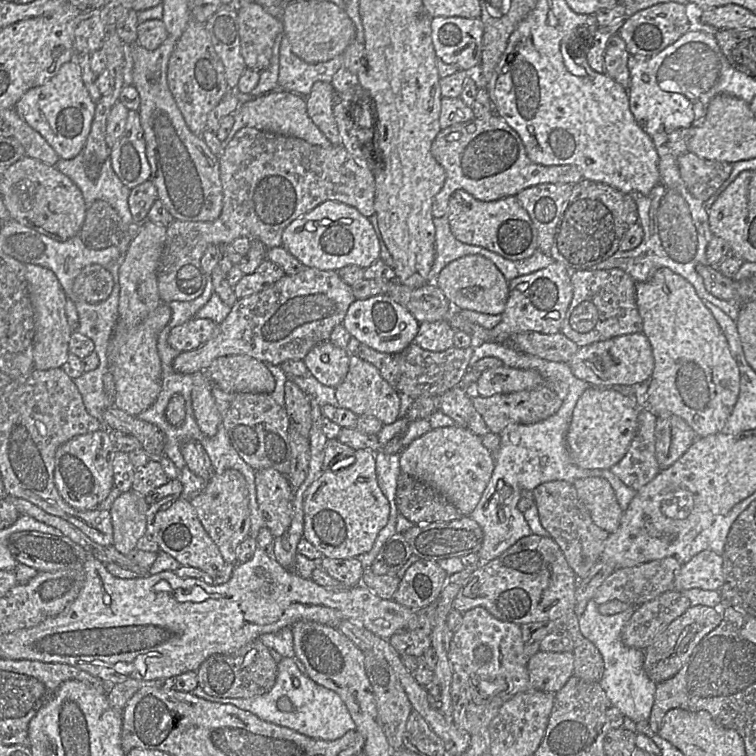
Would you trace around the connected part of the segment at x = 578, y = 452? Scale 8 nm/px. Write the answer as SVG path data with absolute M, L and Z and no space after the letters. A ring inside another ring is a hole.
M593 386L578 399L566 435L569 455L574 463L584 469L610 469L626 454L638 426L638 407L633 396L627 396L610 386Z

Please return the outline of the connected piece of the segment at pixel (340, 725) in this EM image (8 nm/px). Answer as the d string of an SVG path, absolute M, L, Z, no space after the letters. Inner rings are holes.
M295 656L282 657L277 663L278 672L275 684L263 695L250 698L221 698L207 694L201 687L196 687L191 693L210 702L232 704L256 715L263 721L292 729L314 739L332 741L350 730L355 730L355 723L341 697L333 690L317 684L304 671L301 671L295 658ZM281 697L287 697L290 700L291 711L283 712L277 708L277 701Z

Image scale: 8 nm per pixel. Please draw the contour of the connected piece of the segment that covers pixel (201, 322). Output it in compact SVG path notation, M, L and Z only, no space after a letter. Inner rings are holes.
M193 318L171 329L167 342L178 352L194 350L212 337L217 325L207 318Z

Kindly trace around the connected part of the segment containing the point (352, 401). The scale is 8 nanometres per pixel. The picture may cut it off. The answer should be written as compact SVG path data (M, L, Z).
M355 354L350 355L349 370L344 380L335 387L335 396L339 407L351 410L357 416L373 416L384 425L399 418L399 393L381 376L374 365Z

